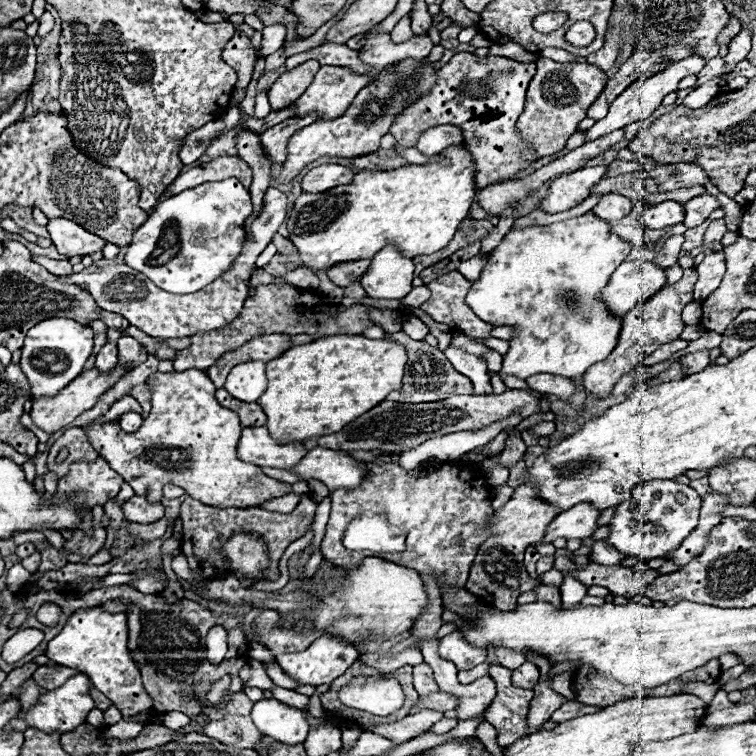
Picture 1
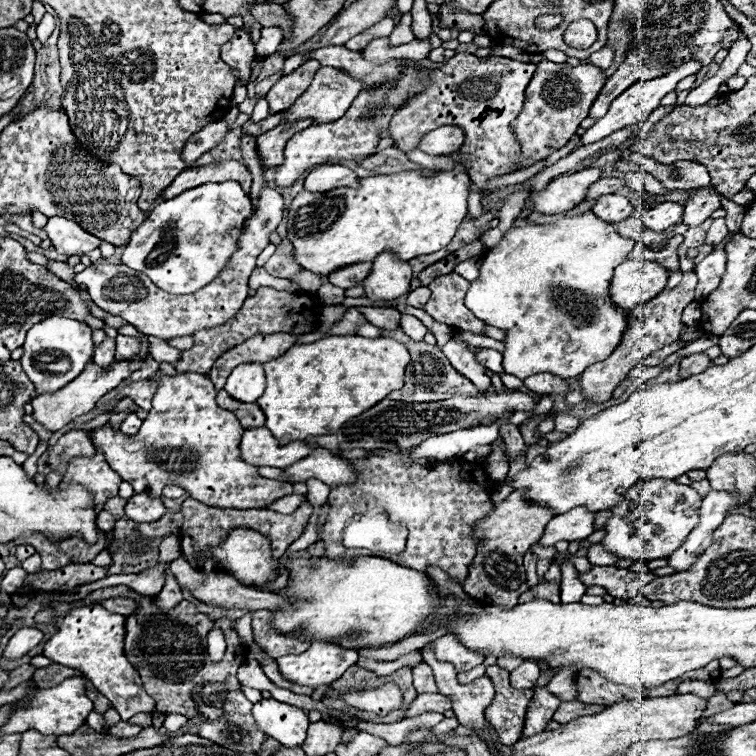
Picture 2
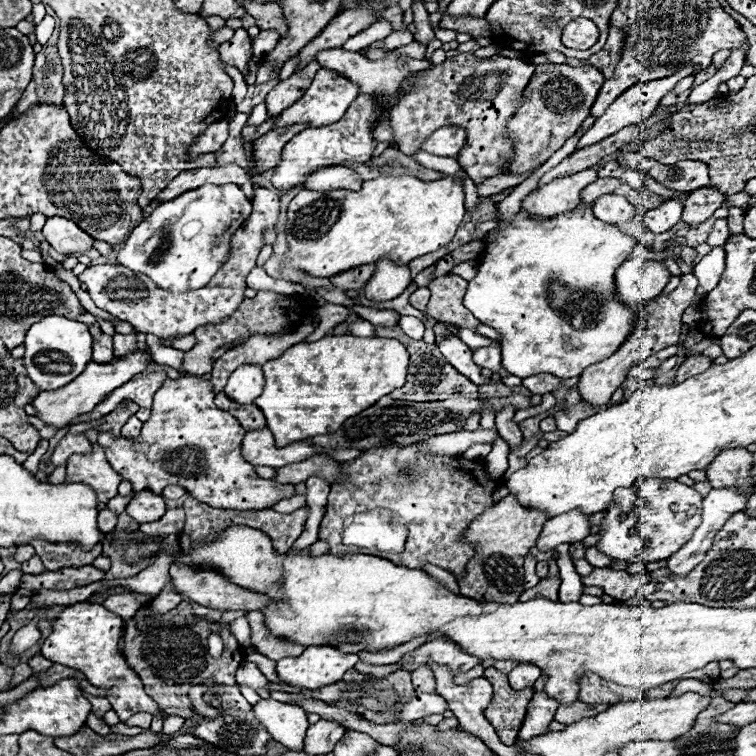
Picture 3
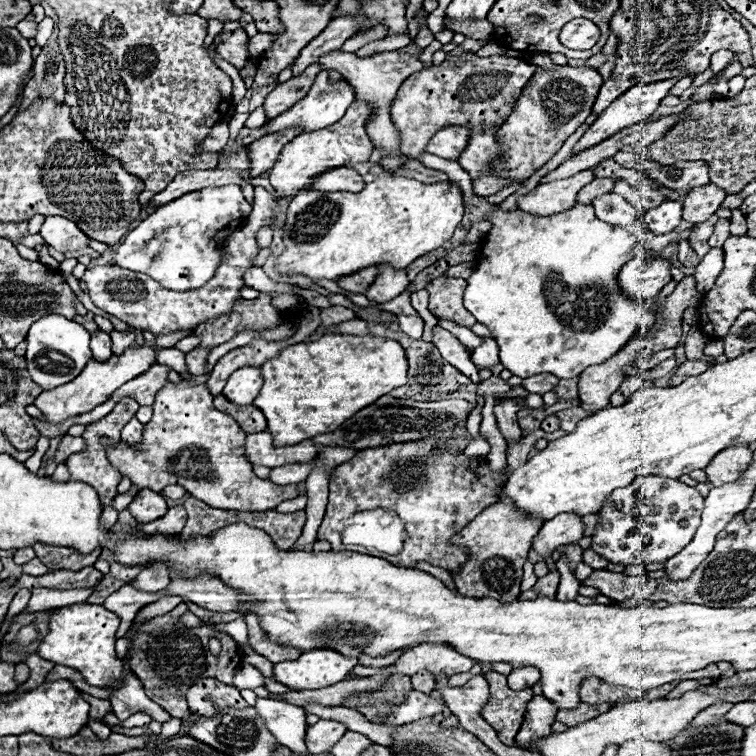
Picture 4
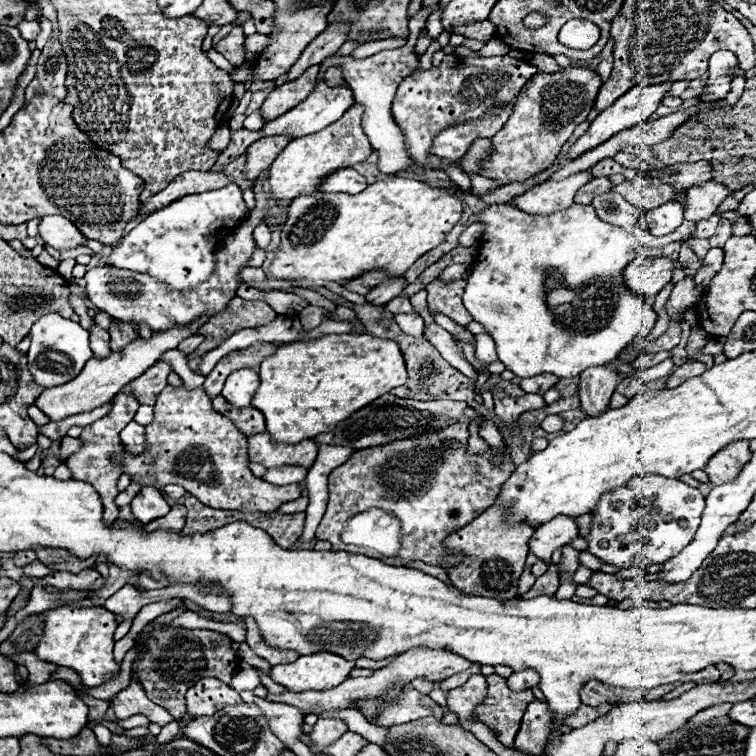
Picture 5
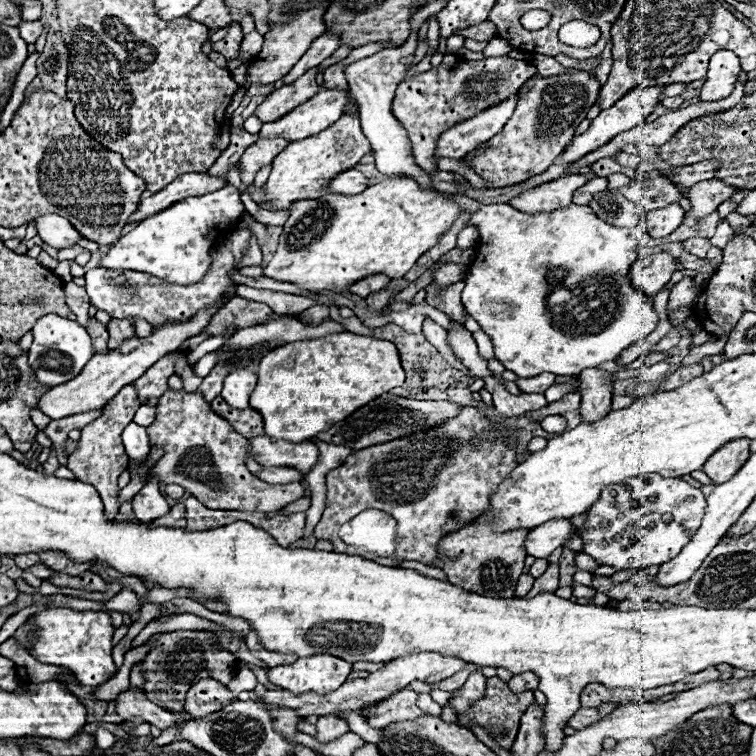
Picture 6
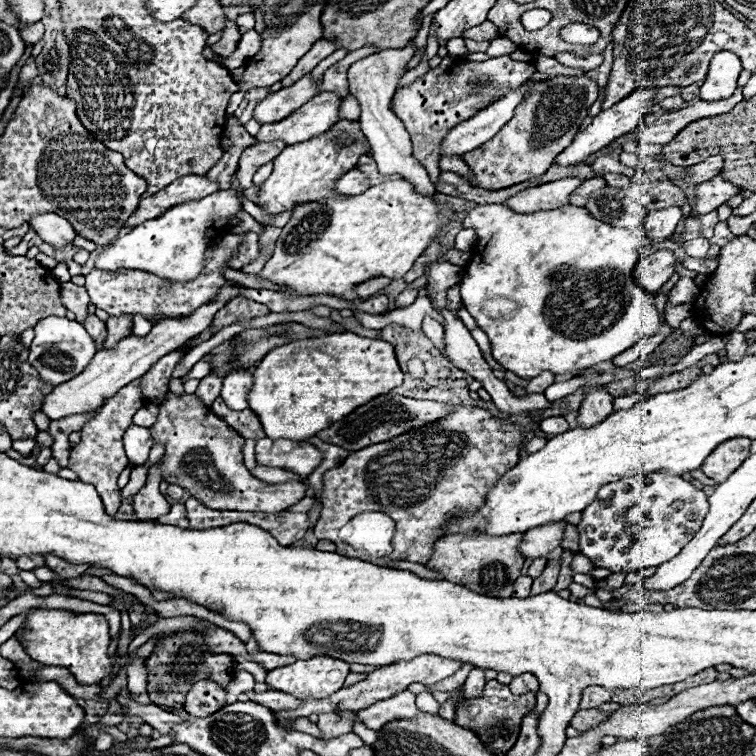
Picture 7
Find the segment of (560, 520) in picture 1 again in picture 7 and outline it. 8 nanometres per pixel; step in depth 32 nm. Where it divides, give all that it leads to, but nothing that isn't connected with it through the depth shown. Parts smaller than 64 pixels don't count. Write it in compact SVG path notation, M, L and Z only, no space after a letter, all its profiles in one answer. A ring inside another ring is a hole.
M552 522L548 526L524 532L524 544L520 544L520 554L524 558L548 556L548 552L552 552L560 544L564 534L564 524L566 522Z

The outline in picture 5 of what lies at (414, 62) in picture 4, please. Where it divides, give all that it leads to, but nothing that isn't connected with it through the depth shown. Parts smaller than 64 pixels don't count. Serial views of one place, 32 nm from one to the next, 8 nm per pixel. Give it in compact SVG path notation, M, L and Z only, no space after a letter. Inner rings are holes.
M440 4L427 8L420 8L412 18L410 18L410 36L408 36L408 42L402 46L402 48L396 48L396 50L382 50L370 58L364 58L364 60L352 60L350 56L330 56L322 62L322 70L330 68L330 66L340 66L342 68L342 74L348 82L348 86L352 88L352 94L354 94L354 100L358 104L364 106L364 134L368 136L372 148L378 152L378 170L382 174L396 174L396 172L412 172L412 164L414 160L408 156L406 152L406 144L404 144L404 132L400 130L400 126L396 124L396 120L392 118L392 112L390 112L390 106L392 106L392 100L394 100L394 94L396 94L396 88L398 84L410 76L410 72L414 68L418 68L418 60L416 60L416 54L414 54L414 46L416 46L416 40L420 36L420 30L424 28L426 24L426 18L430 16L434 11L440 8Z

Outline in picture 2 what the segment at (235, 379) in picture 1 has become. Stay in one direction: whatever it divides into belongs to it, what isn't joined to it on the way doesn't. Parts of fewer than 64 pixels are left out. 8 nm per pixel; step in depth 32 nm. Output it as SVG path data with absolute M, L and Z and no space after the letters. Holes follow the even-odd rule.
M240 364L232 370L228 376L228 382L224 390L238 402L250 404L256 402L256 398L262 396L266 388L266 378L264 378L264 368L262 364Z

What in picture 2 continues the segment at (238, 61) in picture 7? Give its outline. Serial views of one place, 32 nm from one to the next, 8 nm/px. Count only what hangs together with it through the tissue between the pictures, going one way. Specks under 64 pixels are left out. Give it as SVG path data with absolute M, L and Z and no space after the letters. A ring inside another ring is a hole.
M262 28L262 36L260 36L260 40L256 42L256 56L258 58L266 58L268 54L272 54L276 48L278 48L278 44L282 42L282 30L278 30L278 28Z

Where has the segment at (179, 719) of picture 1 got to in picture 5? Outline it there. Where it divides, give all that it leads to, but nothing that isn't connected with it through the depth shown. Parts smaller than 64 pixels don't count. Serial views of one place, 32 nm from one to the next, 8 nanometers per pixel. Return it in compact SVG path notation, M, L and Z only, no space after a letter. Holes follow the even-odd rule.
M170 722L168 726L164 726L164 728L162 728L162 732L156 736L156 740L154 740L154 742L158 742L158 744L162 742L162 744L164 744L164 742L168 742L168 740L176 738L176 736L178 736L178 730L180 730L180 724L178 724L178 722Z

